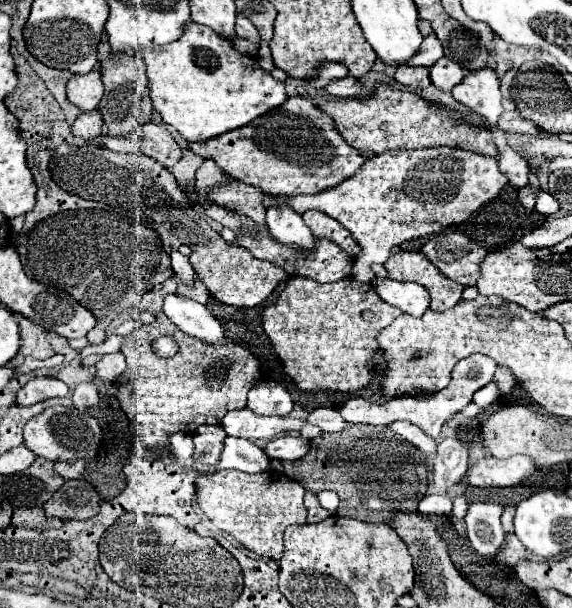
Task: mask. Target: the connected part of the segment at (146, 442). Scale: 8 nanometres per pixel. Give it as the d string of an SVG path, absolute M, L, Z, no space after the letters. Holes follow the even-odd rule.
M164 312L156 314L156 320L152 324L144 324L138 330L134 330L126 338L122 352L126 356L128 368L116 380L116 388L118 388L116 398L120 402L120 408L126 412L130 420L130 430L138 434L138 441L144 448L170 446L170 436L174 432L192 434L200 424L220 424L228 412L242 410L246 406L246 394L254 386L254 380L260 378L258 360L248 352L246 346L236 344L232 340L226 344L206 344L206 342L194 340L188 334L180 332L166 318ZM158 336L172 336L178 344L178 354L172 358L156 356L152 350L152 342Z

